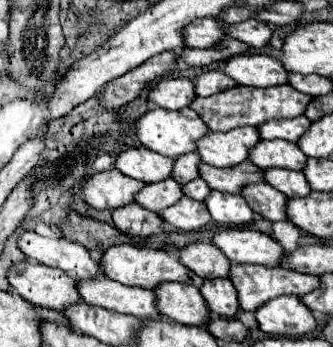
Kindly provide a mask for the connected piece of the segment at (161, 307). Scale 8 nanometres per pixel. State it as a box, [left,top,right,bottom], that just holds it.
[154,281,210,327]

